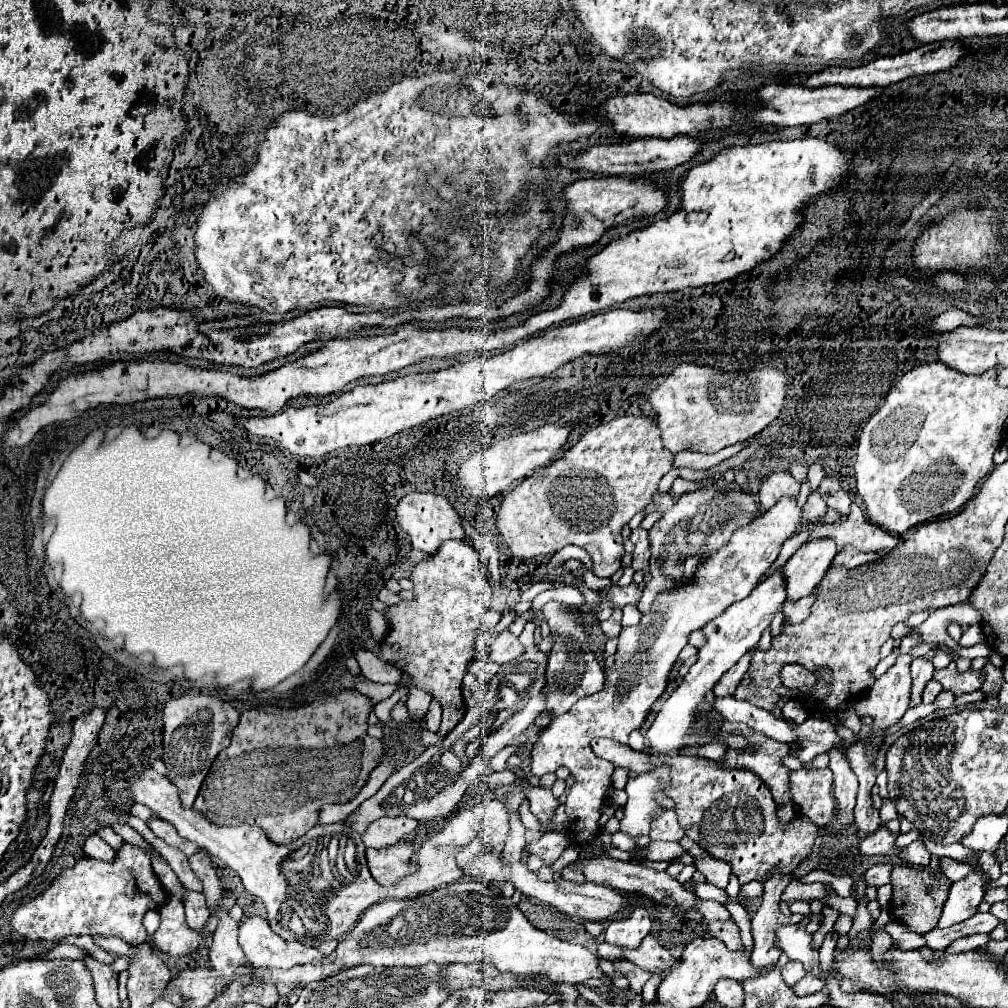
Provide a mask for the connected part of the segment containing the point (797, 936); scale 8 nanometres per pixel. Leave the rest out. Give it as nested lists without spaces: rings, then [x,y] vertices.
[[[786,925],[776,931],[776,939],[780,943],[780,949],[792,959],[800,961],[806,971],[814,973],[816,977],[826,977],[824,971],[818,967],[818,953],[810,947],[812,935],[806,933],[806,929],[796,925]]]

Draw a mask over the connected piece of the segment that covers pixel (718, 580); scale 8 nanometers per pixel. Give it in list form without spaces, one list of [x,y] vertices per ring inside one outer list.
[[[782,497],[764,515],[756,517],[750,525],[740,527],[726,547],[712,553],[692,585],[686,585],[682,591],[658,595],[650,615],[644,615],[640,625],[622,627],[616,663],[606,669],[604,689],[574,703],[568,713],[552,719],[552,723],[540,733],[532,749],[532,775],[540,777],[544,773],[554,773],[560,765],[566,765],[576,777],[576,783],[566,795],[566,815],[570,817],[568,829],[576,831],[570,833],[572,841],[584,843],[598,835],[600,807],[606,799],[604,795],[614,771],[610,763],[594,755],[590,741],[594,737],[612,737],[620,743],[628,743],[628,735],[642,727],[652,703],[664,693],[668,673],[678,653],[686,645],[688,635],[696,629],[702,629],[710,619],[714,619],[714,615],[720,615],[730,603],[744,599],[752,591],[754,583],[758,583],[758,579],[776,561],[782,543],[800,527],[802,515],[804,507],[798,505],[796,497]]]

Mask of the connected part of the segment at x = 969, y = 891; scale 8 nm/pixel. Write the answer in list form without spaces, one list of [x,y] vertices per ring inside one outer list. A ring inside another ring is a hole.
[[[980,871],[980,873],[970,873],[968,877],[952,883],[938,927],[952,927],[956,923],[970,919],[984,897],[986,881],[988,881],[988,875]]]

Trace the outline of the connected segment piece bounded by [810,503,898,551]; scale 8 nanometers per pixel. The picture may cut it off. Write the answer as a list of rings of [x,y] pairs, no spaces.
[[[852,503],[850,515],[838,519],[832,525],[816,527],[810,537],[834,537],[834,541],[838,543],[838,551],[844,545],[854,545],[860,551],[880,551],[892,549],[898,543],[896,537],[872,523],[856,503]]]

